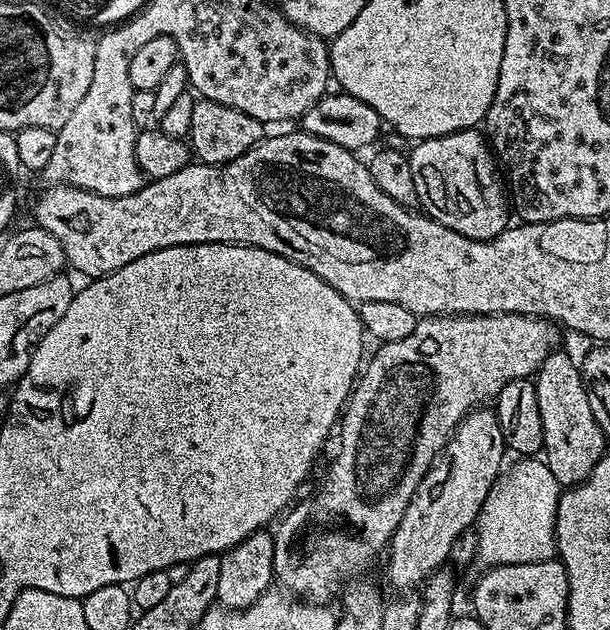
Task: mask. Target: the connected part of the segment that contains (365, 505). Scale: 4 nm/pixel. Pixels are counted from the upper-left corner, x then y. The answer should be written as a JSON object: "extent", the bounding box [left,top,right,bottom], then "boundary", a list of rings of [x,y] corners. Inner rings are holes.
{"extent":[272,313,558,605],"boundary":[[[507,313],[506,315],[431,315],[418,318],[415,330],[408,337],[403,337],[403,341],[391,341],[380,344],[373,356],[368,356],[363,370],[349,395],[349,402],[346,403],[344,412],[339,420],[339,435],[341,440],[337,443],[337,456],[333,459],[333,464],[329,467],[329,472],[325,475],[325,480],[321,483],[321,488],[314,493],[310,499],[294,502],[280,516],[276,524],[277,531],[272,532],[275,541],[275,565],[273,566],[273,578],[288,594],[302,600],[318,605],[329,605],[338,598],[339,592],[351,580],[354,580],[361,570],[367,568],[377,554],[384,552],[390,541],[393,540],[395,529],[399,529],[399,521],[403,521],[403,513],[415,497],[415,489],[419,489],[419,481],[431,469],[431,465],[437,462],[440,454],[444,451],[449,440],[453,437],[453,430],[464,415],[470,411],[480,408],[485,403],[498,396],[509,382],[516,379],[528,379],[536,376],[537,370],[543,365],[543,361],[552,351],[558,350],[557,331],[558,324],[552,323],[550,319],[543,319],[539,315],[516,315]]]}

